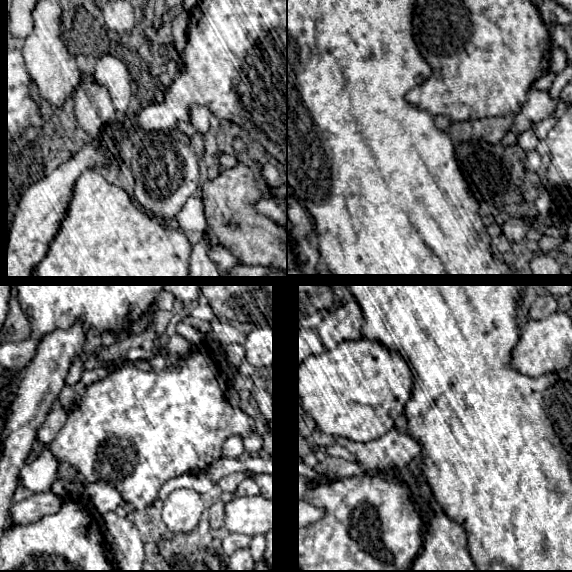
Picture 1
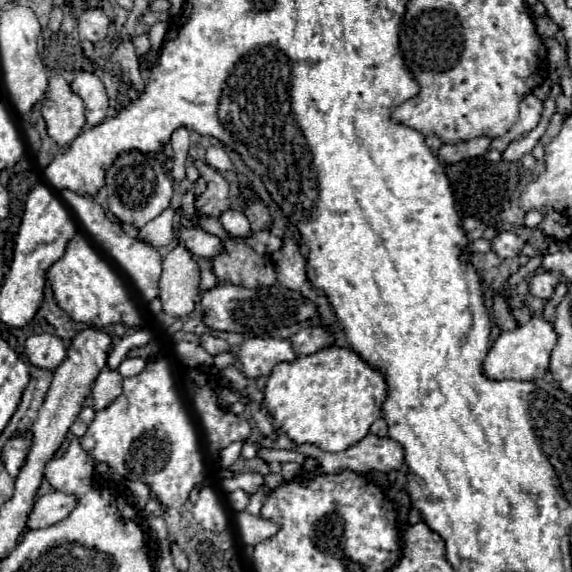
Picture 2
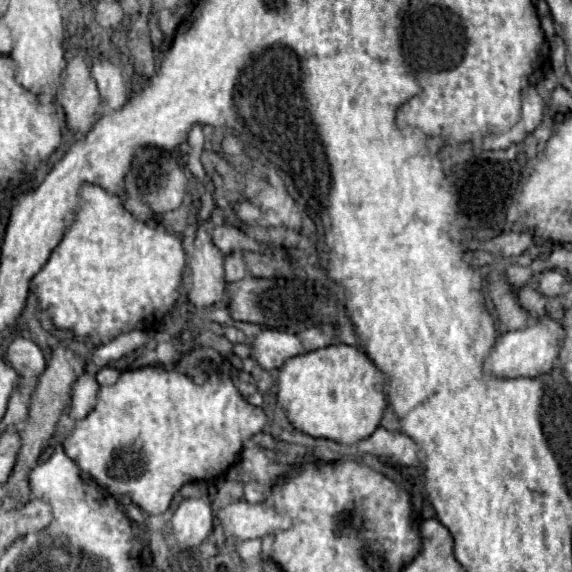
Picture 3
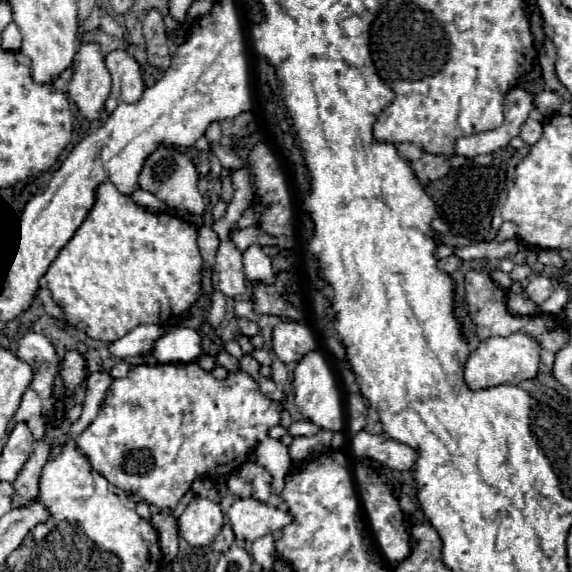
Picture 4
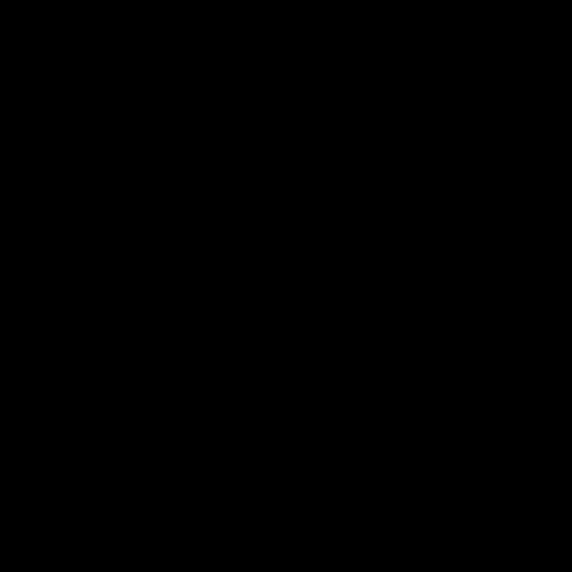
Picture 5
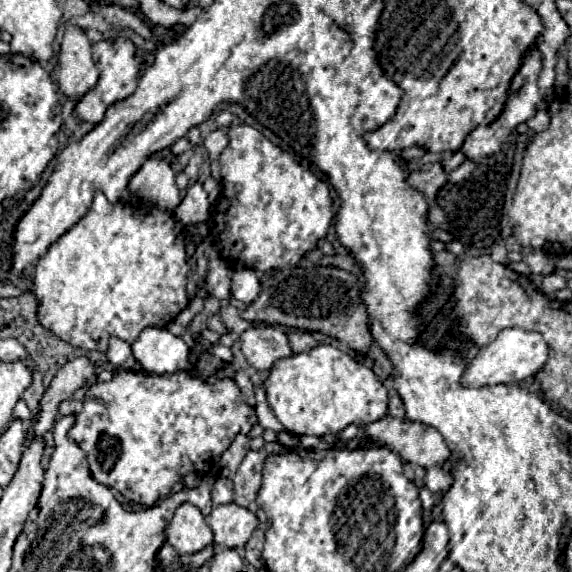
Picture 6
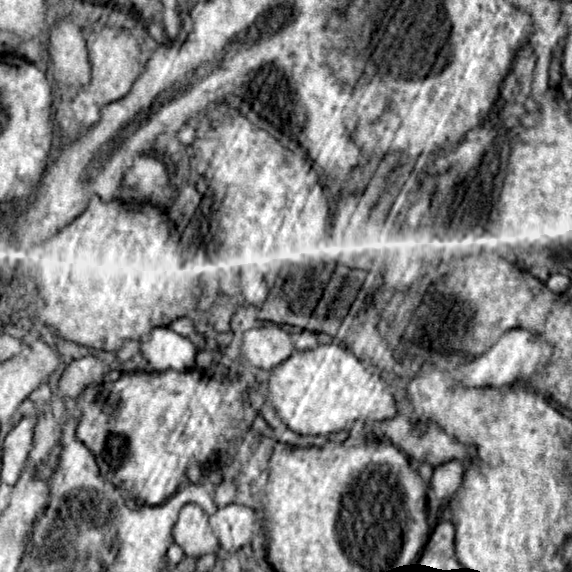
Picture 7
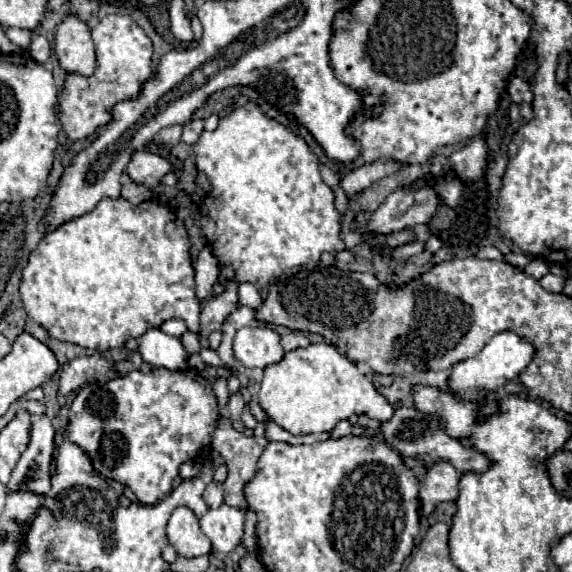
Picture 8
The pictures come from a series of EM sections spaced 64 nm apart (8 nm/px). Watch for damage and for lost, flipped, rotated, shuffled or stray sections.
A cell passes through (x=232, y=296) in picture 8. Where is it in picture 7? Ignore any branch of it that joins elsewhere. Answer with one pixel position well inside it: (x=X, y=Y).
(x=220, y=320)

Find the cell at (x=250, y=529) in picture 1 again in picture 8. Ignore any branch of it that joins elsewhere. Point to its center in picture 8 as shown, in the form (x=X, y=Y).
(x=224, y=525)

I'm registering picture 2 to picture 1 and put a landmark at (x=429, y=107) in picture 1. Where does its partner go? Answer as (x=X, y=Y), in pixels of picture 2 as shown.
(x=421, y=123)

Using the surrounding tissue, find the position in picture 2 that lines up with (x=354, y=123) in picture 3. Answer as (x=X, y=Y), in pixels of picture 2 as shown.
(x=344, y=127)

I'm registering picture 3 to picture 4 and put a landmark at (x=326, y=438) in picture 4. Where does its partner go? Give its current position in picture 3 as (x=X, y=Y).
(x=308, y=444)

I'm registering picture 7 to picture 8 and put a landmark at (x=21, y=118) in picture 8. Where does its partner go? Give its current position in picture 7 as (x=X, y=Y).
(x=14, y=118)

